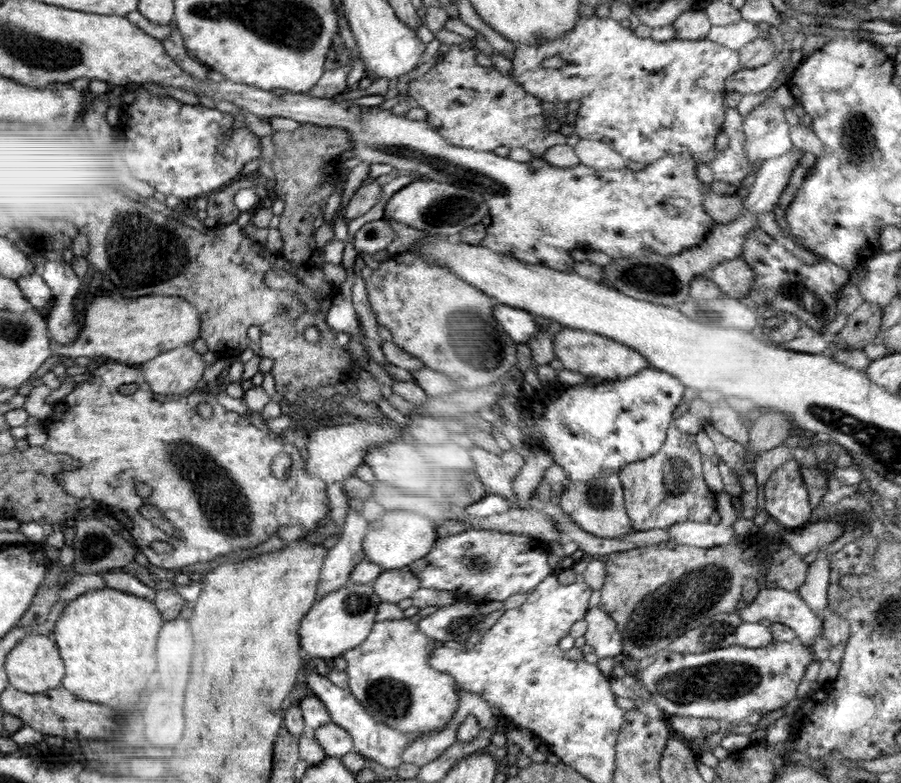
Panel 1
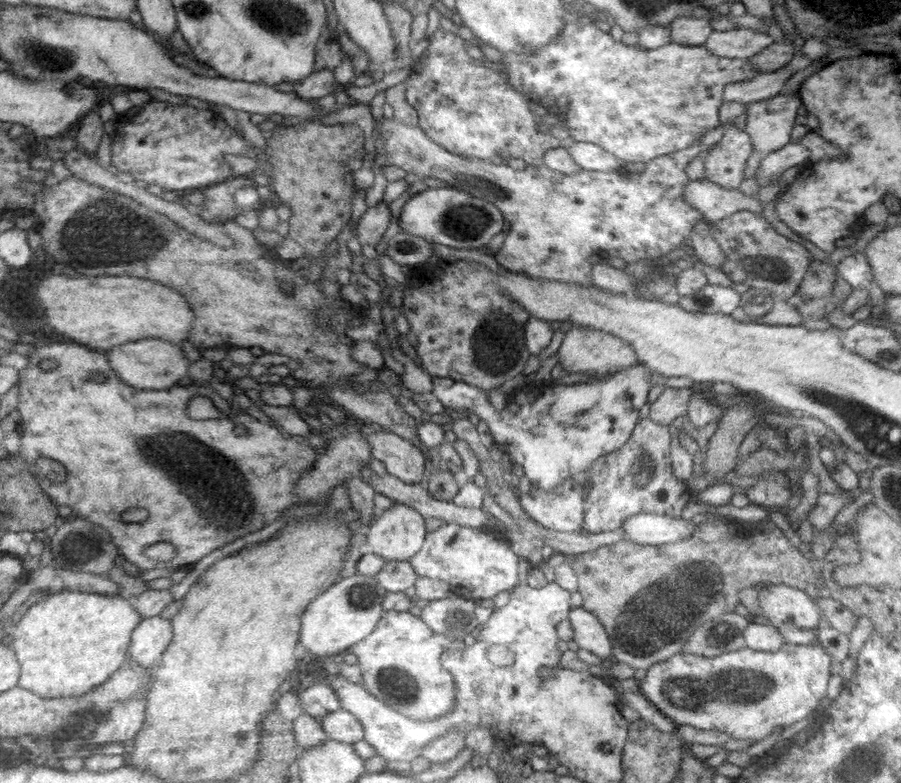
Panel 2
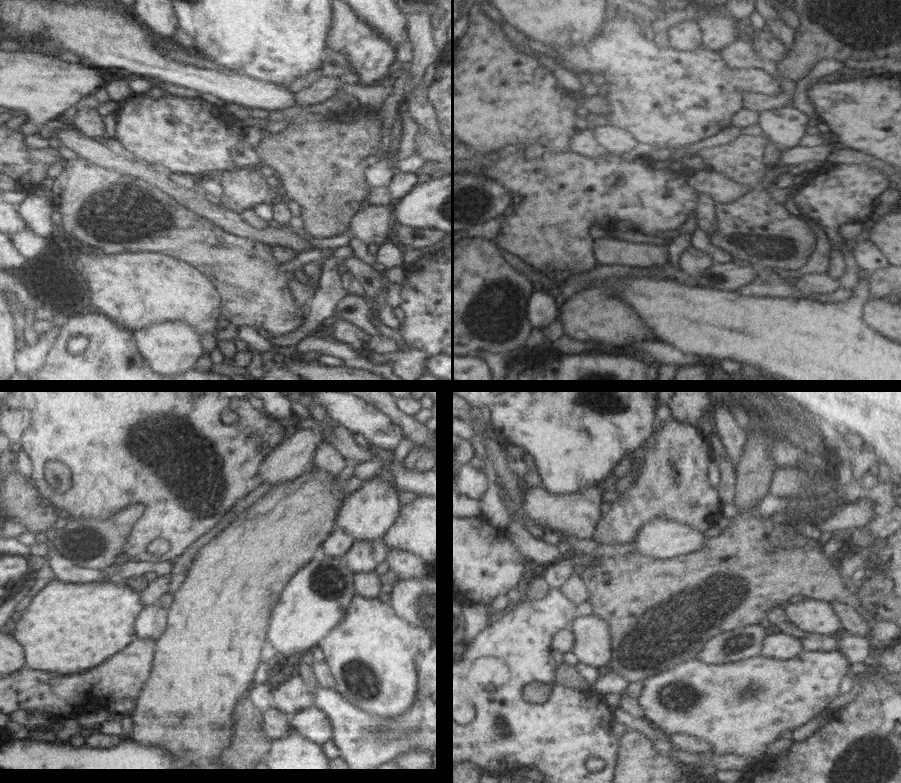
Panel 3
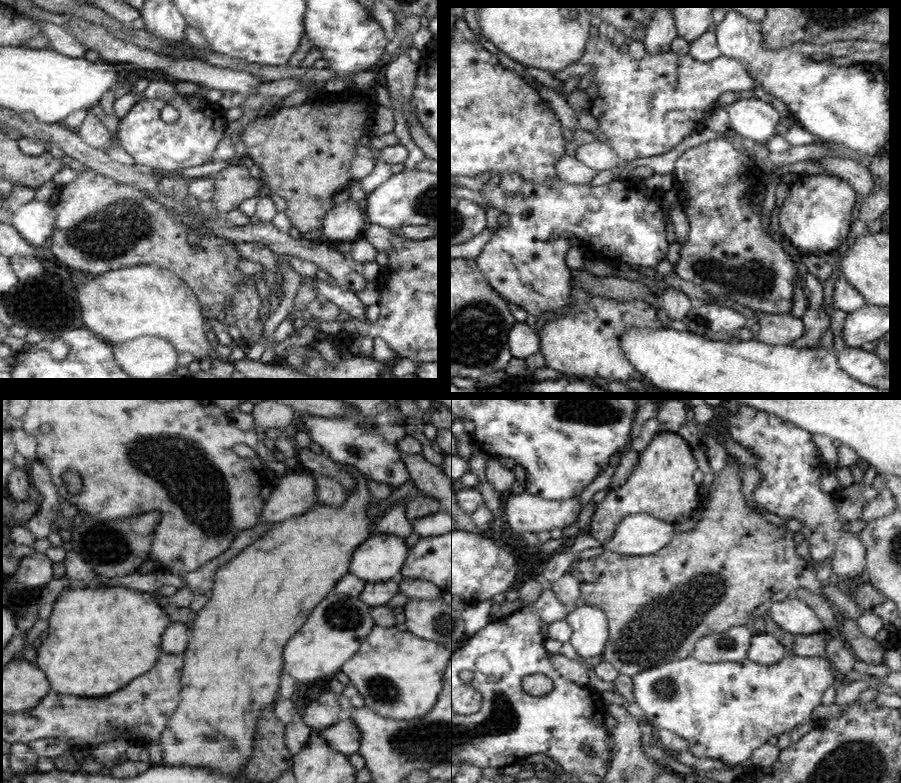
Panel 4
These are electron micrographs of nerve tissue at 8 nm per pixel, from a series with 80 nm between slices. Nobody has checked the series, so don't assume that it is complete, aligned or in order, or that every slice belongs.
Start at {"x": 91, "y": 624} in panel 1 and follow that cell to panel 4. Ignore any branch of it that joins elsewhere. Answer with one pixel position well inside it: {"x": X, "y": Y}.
{"x": 100, "y": 639}

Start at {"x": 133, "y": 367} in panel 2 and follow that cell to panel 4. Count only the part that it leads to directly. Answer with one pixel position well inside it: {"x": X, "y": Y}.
{"x": 149, "y": 357}

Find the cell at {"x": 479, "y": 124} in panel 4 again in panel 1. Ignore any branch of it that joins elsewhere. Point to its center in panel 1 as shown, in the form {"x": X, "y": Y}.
{"x": 478, "y": 109}

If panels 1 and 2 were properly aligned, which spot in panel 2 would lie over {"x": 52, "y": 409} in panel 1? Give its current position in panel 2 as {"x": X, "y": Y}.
{"x": 22, "y": 400}

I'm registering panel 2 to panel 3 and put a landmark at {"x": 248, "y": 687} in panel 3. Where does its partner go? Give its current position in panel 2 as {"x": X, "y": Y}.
{"x": 272, "y": 693}

